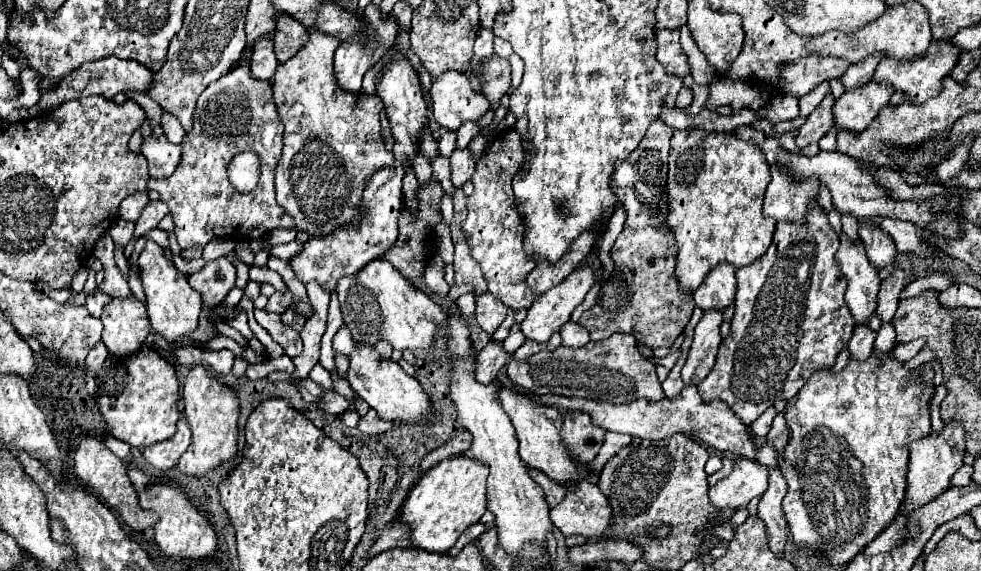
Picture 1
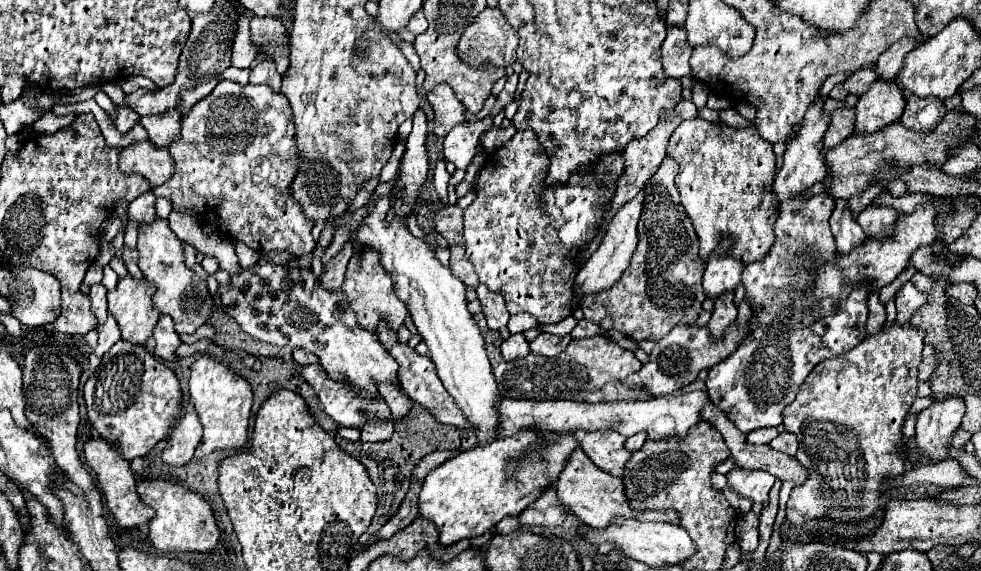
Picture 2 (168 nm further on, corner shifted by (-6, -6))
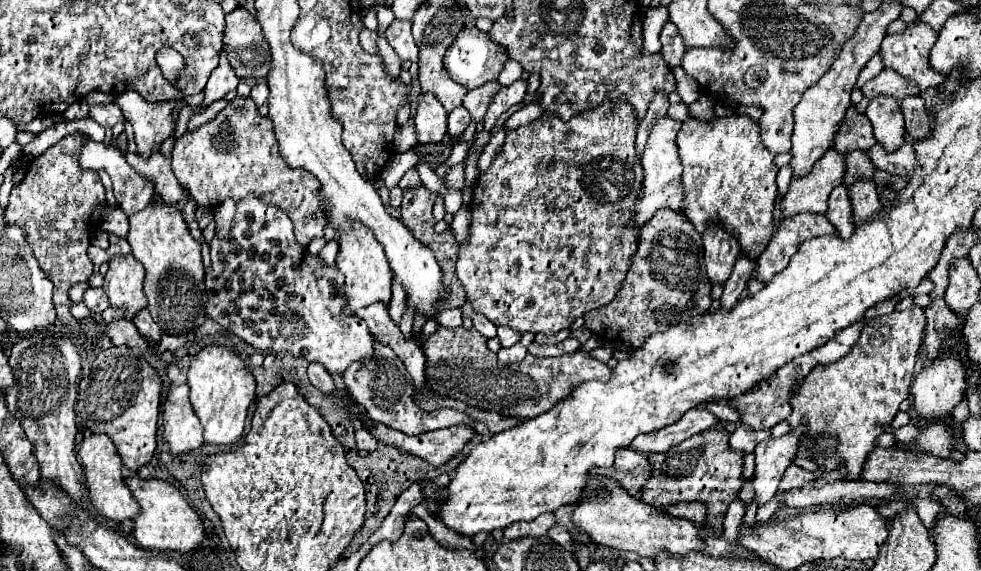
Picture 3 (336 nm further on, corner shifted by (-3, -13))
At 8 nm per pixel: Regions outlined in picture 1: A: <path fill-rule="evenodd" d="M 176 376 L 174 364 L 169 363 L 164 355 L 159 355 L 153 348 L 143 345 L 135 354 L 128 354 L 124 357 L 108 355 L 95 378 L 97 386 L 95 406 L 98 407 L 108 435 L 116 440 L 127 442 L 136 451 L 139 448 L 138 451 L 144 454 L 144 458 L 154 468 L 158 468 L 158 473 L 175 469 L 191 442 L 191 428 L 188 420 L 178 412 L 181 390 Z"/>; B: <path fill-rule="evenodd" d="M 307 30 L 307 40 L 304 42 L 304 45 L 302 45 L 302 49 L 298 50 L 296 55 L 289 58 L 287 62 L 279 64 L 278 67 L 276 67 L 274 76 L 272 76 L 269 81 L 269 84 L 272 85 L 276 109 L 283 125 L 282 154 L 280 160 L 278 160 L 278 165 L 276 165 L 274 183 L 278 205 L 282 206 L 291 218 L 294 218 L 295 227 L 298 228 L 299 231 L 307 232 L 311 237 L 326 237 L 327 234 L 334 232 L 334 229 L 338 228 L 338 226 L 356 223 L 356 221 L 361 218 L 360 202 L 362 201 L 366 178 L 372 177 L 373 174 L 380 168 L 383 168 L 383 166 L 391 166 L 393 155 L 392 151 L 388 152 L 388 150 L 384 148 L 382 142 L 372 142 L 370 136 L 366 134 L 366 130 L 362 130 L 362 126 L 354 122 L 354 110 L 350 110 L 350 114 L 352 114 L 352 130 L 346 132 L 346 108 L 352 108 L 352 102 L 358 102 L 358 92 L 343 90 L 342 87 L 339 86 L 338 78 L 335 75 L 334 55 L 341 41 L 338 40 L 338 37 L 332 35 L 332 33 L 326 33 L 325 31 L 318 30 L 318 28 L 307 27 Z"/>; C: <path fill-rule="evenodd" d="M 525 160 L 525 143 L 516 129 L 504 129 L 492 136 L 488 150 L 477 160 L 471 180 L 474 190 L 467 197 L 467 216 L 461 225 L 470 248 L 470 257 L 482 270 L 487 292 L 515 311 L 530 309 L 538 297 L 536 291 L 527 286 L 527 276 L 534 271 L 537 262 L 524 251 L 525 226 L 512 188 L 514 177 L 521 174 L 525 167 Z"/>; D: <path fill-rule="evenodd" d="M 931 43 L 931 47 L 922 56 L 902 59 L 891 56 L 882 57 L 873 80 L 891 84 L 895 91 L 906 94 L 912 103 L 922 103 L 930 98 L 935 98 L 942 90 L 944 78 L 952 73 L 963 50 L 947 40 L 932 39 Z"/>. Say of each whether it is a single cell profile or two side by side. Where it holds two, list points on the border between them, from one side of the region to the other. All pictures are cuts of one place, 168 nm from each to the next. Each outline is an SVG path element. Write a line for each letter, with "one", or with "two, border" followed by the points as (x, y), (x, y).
A: two, border (181, 416), (177, 420), (176, 428), (170, 437), (151, 443), (140, 450)
B: one
C: one
D: one

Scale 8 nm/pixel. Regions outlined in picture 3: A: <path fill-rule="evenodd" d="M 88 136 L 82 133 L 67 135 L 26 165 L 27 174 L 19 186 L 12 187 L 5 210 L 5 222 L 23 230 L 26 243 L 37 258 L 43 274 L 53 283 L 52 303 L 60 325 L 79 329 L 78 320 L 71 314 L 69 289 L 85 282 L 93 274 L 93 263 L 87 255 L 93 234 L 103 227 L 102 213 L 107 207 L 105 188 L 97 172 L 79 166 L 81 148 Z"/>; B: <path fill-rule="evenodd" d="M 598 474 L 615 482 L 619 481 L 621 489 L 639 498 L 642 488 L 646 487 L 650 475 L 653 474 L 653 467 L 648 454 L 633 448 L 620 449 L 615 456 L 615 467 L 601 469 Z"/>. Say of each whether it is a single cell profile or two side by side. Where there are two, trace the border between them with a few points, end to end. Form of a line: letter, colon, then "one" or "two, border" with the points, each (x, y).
A: one
B: one

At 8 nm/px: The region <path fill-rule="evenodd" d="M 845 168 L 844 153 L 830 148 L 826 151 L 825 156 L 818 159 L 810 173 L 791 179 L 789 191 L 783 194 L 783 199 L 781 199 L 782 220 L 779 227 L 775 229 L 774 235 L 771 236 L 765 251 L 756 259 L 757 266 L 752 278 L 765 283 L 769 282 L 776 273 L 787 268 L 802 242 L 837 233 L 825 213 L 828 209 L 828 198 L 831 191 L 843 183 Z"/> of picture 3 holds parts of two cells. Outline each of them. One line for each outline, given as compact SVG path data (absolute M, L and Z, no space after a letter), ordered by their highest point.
M828 149L810 173L791 179L789 191L782 195L781 218L799 213L825 214L831 191L843 183L845 168L844 153Z
M799 213L791 218L782 218L765 251L756 259L752 278L769 282L776 273L787 268L802 242L836 233L825 214Z

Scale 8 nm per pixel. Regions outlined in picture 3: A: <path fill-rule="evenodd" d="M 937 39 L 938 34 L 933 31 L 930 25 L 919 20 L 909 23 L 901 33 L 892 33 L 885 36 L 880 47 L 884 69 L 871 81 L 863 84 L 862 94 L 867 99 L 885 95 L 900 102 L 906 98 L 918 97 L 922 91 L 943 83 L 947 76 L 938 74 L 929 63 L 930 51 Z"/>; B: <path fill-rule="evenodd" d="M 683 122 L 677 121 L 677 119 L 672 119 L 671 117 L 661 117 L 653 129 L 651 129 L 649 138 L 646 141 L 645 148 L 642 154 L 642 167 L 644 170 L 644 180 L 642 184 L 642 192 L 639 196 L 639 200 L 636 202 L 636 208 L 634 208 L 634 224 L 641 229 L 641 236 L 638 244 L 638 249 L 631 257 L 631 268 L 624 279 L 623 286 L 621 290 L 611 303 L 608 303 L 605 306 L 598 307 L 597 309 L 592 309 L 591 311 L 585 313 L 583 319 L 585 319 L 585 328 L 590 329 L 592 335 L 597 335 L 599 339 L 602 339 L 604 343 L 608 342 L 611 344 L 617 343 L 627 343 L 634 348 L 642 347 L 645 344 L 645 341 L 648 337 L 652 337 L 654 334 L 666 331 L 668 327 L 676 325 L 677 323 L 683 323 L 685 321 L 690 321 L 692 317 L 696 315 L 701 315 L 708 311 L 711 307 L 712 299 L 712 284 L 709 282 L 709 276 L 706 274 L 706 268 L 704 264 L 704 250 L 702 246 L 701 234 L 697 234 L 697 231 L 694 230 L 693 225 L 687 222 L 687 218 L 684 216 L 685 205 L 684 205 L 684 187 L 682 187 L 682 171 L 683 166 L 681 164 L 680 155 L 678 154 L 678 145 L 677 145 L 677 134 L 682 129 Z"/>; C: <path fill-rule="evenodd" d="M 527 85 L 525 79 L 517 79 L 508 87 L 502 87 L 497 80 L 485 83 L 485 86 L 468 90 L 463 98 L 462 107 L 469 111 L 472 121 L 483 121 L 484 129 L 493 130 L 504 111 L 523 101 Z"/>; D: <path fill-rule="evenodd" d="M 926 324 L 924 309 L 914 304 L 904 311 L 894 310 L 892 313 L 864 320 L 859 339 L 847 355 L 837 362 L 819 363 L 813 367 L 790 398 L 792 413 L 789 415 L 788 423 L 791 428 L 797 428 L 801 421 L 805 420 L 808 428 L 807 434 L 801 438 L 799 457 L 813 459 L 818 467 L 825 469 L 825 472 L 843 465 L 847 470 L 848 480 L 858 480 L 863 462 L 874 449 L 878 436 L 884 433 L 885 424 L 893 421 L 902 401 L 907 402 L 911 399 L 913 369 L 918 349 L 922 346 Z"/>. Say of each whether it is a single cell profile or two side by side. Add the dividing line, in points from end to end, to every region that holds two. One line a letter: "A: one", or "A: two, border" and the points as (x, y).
A: two, border (884, 68), (889, 67), (898, 74), (905, 76), (913, 81), (921, 91)
B: two, border (683, 214), (667, 207), (661, 207), (640, 228)
C: two, border (501, 86), (490, 100), (482, 120)
D: one

